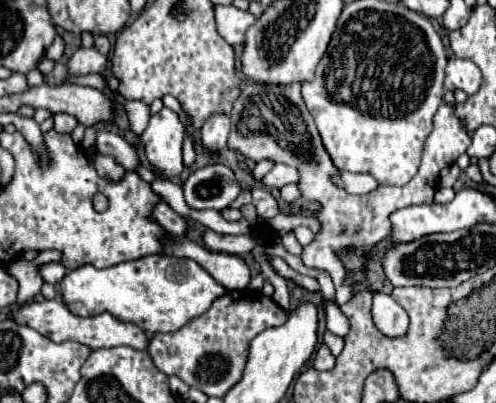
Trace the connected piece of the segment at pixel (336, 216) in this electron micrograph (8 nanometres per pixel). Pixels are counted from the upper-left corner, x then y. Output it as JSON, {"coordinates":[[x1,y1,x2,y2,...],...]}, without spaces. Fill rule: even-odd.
{"coordinates":[[250,83,240,97,234,101,234,109,230,113,232,117,232,131,228,139,230,149,238,149,246,159,252,161,264,161,270,159,274,163,286,163,298,169,300,181,300,199,290,203,290,209,294,215,306,215,314,217,320,223,320,231,314,233,312,243,308,243,302,251,302,261,306,267,320,267,326,269,332,275,332,281,336,285,336,303,344,305,350,301,354,289,344,287,344,265,340,259,336,259,336,249,342,247,354,247,358,253,370,251,374,245,378,245,382,239,390,235,390,221,388,215,396,209,408,207,408,205,422,205,432,203,434,193,438,187,440,171,456,159,466,153,470,145,470,135,466,131,464,121,454,115,454,105,442,103,434,115,434,127,428,135,422,151,422,165,416,173,416,177,402,185,378,185,376,191,370,191,366,195,350,195,342,187,334,183,334,177,340,175,340,169,334,167,326,147,322,145,320,133,314,125,314,119,310,111,304,105,300,83,290,85,256,85],[304,203,320,203,320,211,308,211,302,205]]}

